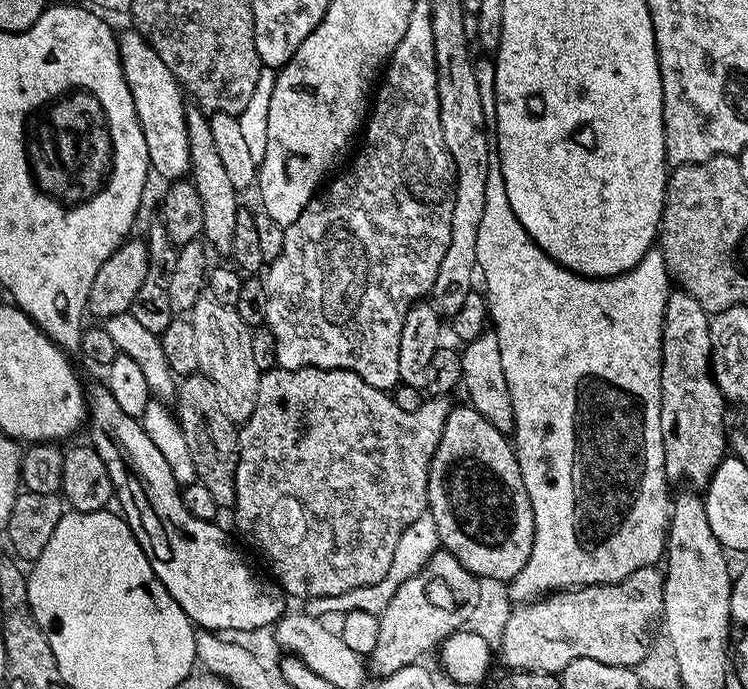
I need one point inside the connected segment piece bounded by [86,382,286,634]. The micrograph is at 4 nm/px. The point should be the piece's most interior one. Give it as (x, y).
(195, 560)

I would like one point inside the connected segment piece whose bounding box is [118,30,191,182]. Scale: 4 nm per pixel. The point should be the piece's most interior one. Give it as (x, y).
(159, 102)

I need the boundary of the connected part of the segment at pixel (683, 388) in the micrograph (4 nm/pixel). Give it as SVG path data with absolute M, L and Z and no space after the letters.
M676 290L668 297L664 311L664 333L660 351L660 413L662 414L662 446L664 472L669 481L685 480L685 485L696 490L707 488L719 463L730 448L730 436L724 433L724 407L722 390L712 377L712 347L710 346L710 316L694 297Z

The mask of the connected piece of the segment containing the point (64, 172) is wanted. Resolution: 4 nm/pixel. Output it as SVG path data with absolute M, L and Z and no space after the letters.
M72 88L48 96L44 104L36 104L36 108L24 116L20 136L32 140L32 148L24 152L32 188L36 188L44 200L52 200L60 212L64 212L64 208L80 208L80 204L84 204L84 96L72 96Z

